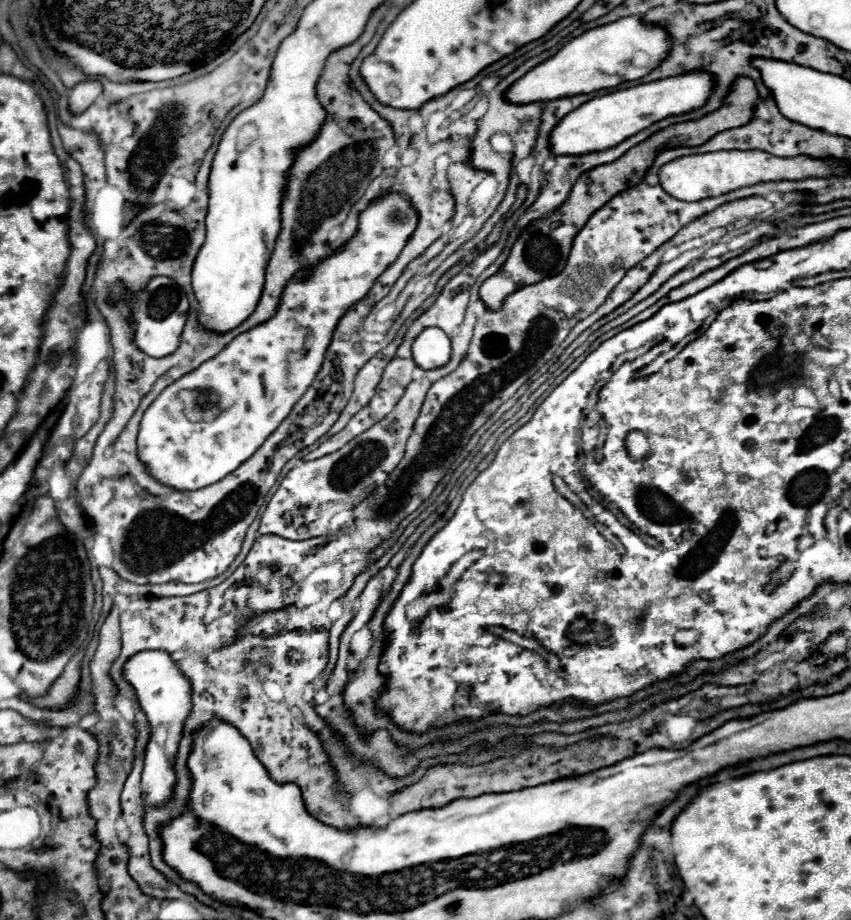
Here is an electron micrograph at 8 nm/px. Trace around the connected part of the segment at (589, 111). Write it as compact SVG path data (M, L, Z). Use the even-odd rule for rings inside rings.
M691 70L679 76L637 84L625 90L615 90L603 96L595 96L569 112L551 134L553 154L587 154L617 146L625 138L645 130L653 122L667 116L685 114L701 108L715 88L715 76L709 70Z

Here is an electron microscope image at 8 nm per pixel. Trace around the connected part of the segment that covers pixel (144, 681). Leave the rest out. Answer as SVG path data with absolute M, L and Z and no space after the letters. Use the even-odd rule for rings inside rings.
M147 650L139 652L125 664L125 678L131 682L139 696L139 704L145 710L151 722L151 740L147 744L145 768L143 768L143 794L151 806L163 806L173 798L173 788L177 782L173 760L179 750L179 742L183 736L183 724L193 708L191 702L191 682L177 668L175 660L169 652Z

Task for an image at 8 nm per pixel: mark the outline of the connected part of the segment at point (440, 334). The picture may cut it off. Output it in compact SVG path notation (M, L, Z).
M425 328L413 342L413 360L423 370L441 368L451 358L451 340L441 328Z

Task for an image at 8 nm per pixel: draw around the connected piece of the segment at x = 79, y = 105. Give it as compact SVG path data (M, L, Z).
M85 80L85 82L79 82L71 94L69 94L69 110L73 114L81 114L85 112L103 92L103 86L101 82L97 80Z

